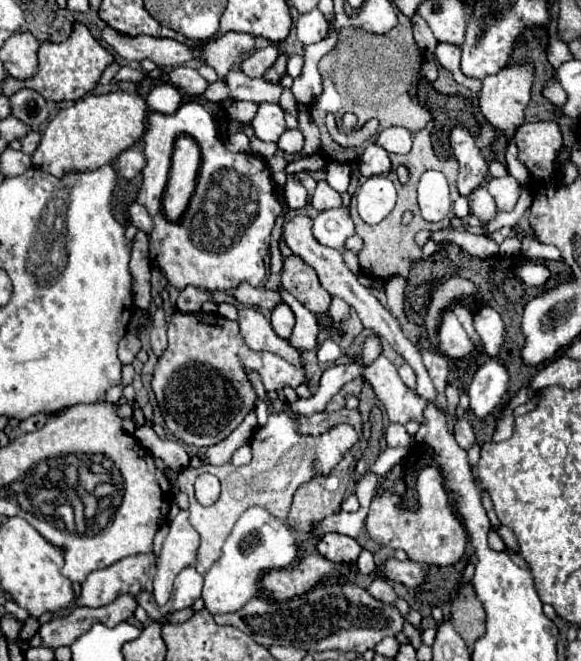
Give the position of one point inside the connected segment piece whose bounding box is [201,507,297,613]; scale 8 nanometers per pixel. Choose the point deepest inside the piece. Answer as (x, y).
(259, 542)

